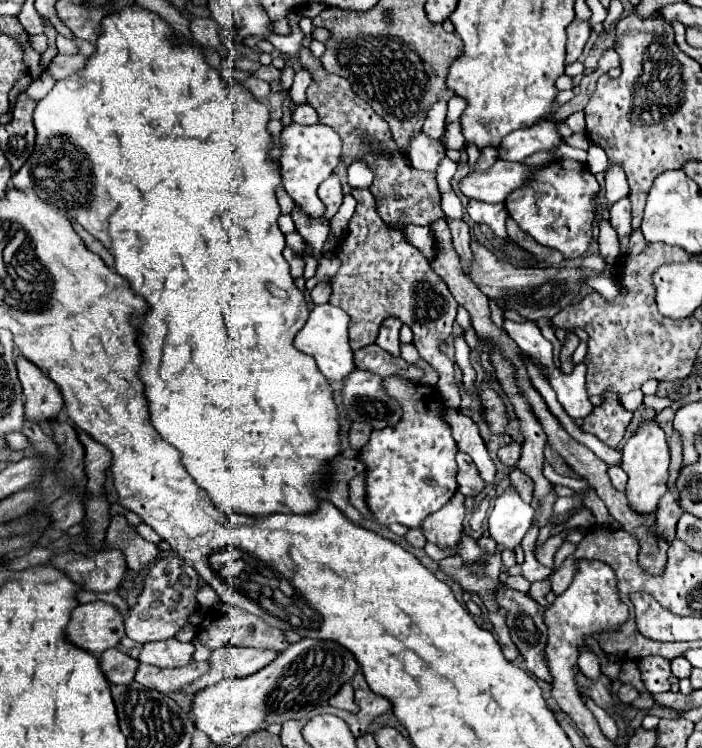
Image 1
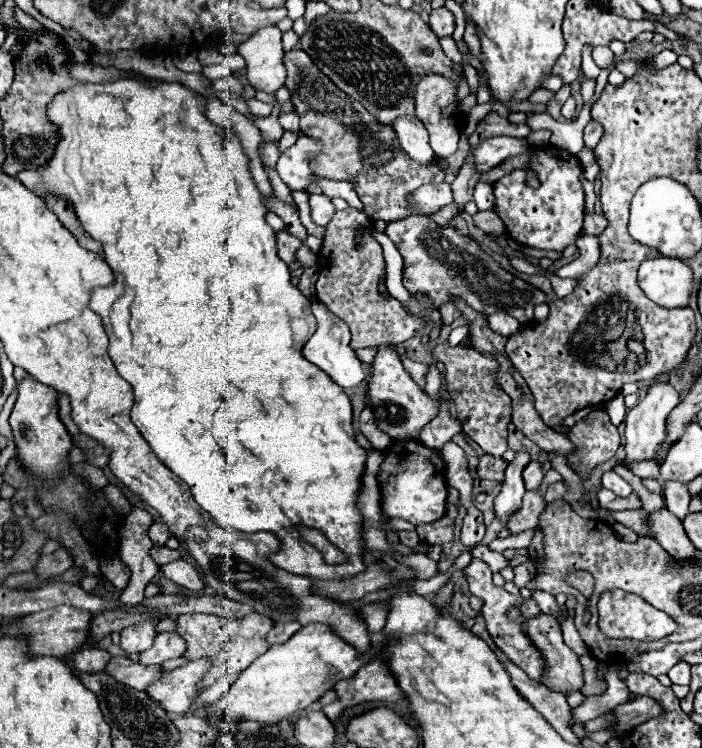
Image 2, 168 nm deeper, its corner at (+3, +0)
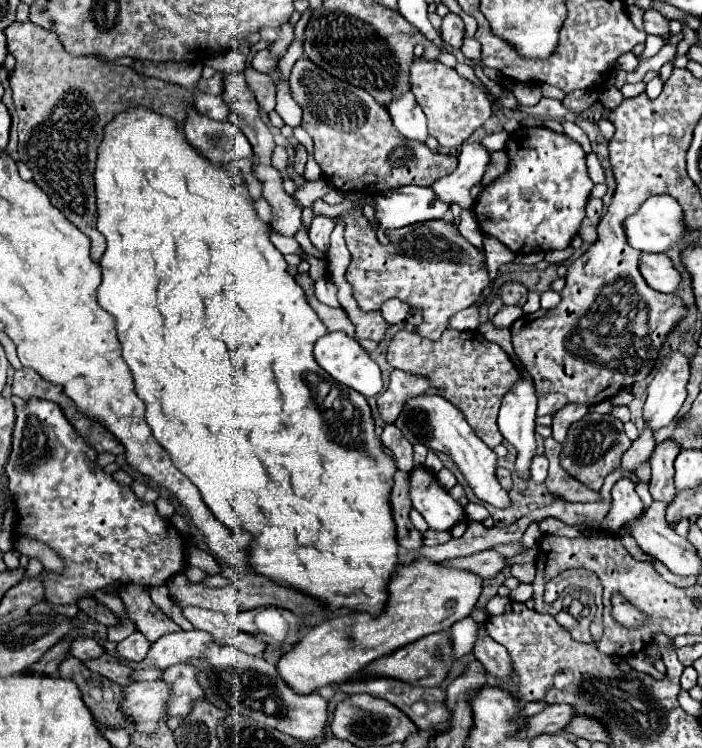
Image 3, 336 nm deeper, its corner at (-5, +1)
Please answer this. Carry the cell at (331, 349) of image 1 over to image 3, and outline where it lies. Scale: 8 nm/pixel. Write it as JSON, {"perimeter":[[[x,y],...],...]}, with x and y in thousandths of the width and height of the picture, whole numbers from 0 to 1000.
{"perimeter":[[[487,443],[467,445],[459,453],[453,453],[450,461],[447,461],[447,480],[479,509],[484,509],[487,515],[493,515],[493,517],[499,517],[499,520],[504,520],[504,523],[510,523],[521,531],[530,531],[530,528],[541,525],[541,520],[544,520],[541,491],[527,480],[527,475],[510,461],[507,453],[496,451]]]}

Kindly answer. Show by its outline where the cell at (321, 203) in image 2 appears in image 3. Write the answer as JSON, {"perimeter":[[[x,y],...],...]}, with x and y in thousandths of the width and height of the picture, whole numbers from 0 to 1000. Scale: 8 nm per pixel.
{"perimeter":[[[447,290],[444,301],[442,301],[442,309],[439,309],[439,317],[444,322],[444,328],[459,338],[459,346],[464,346],[464,338],[467,338],[467,330],[470,330],[470,311],[476,306],[476,295],[473,290]]]}

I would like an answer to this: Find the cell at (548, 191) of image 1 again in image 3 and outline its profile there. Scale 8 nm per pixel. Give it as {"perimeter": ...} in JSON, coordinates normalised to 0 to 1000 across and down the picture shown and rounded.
{"perimeter":[[[741,170],[721,191],[721,205],[726,210],[726,223],[709,239],[704,239],[678,263],[675,287],[687,311],[709,320],[729,338],[778,338],[786,333],[806,333],[815,317],[823,311],[832,293],[832,277],[846,250],[835,226],[832,199],[815,189],[809,180],[795,180],[778,170]]]}

